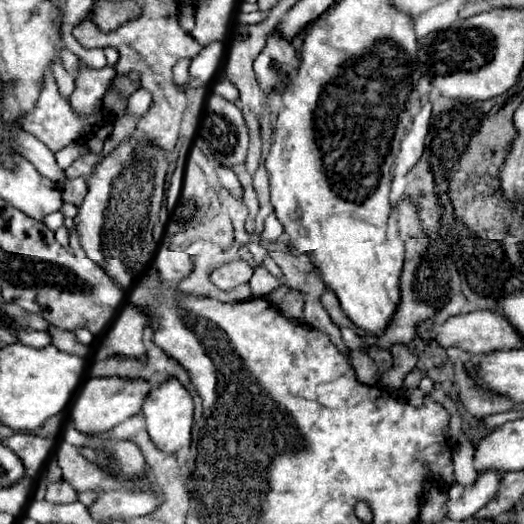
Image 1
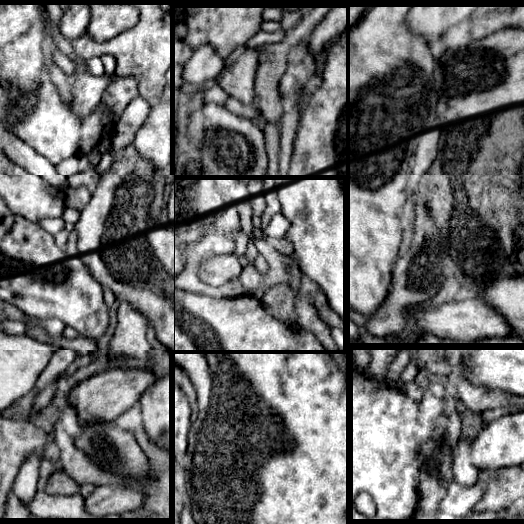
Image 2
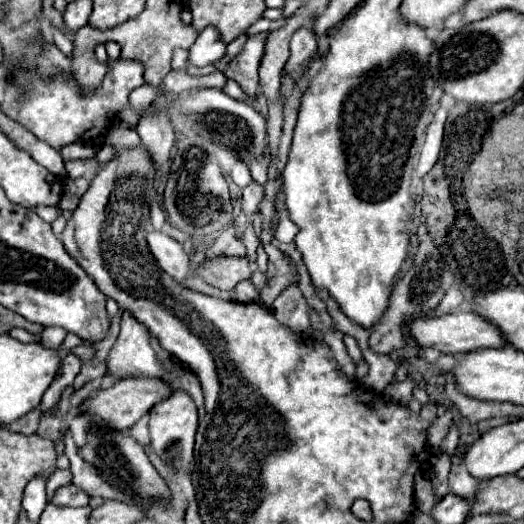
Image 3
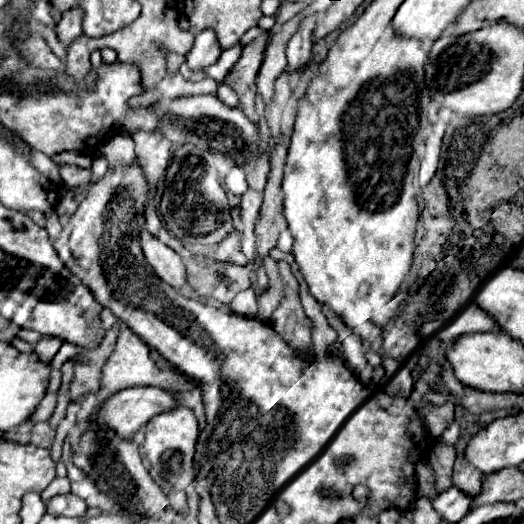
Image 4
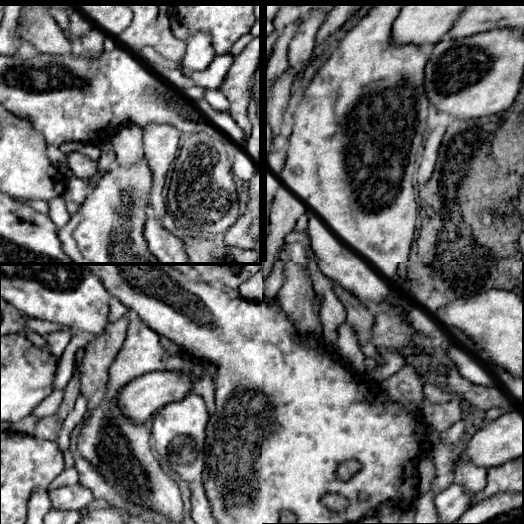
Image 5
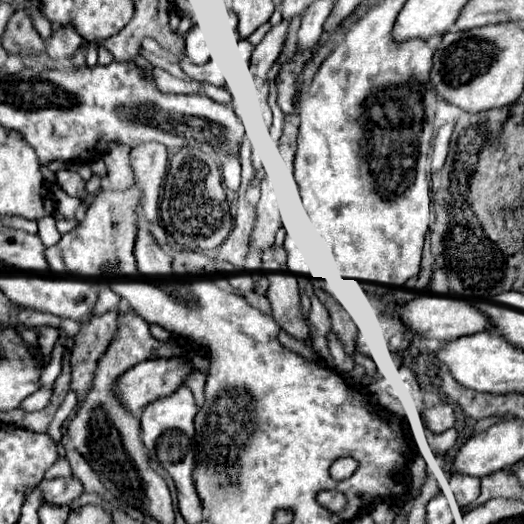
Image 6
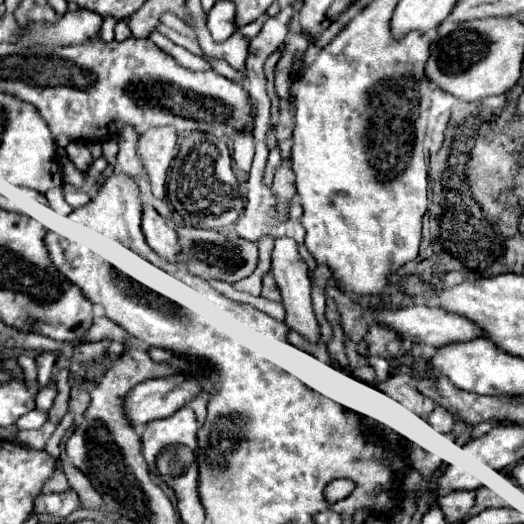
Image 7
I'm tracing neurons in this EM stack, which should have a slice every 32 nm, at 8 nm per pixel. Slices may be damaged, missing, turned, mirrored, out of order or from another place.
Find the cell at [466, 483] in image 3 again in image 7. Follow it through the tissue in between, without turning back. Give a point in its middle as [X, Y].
[456, 504]

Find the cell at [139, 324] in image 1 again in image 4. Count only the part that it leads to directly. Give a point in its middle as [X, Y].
[130, 366]

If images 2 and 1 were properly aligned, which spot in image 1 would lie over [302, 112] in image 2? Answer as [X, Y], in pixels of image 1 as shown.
[281, 91]

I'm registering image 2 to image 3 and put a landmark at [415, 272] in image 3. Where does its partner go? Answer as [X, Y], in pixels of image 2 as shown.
[413, 258]

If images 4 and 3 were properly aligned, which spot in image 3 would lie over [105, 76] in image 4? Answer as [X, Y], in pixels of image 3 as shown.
[110, 68]

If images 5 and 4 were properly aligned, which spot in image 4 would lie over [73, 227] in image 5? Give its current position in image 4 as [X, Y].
[67, 235]

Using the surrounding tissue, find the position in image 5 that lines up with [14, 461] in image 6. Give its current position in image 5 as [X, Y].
[21, 469]

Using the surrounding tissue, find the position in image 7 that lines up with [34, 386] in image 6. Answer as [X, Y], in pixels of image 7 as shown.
[31, 405]

